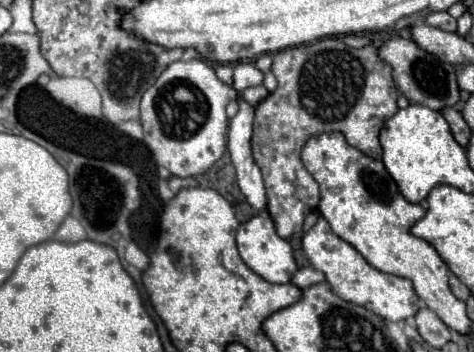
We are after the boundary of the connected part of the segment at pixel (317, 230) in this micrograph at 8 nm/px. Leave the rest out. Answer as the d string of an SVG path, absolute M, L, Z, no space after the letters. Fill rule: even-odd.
M316 211L316 215L318 215L318 221L302 237L301 246L308 261L310 261L310 265L326 275L326 283L332 287L332 291L338 297L342 297L344 301L362 305L386 321L398 323L398 321L404 321L408 317L414 317L420 309L420 297L414 293L412 281L404 279L404 277L382 273L378 269L374 269L372 265L368 265L366 259L350 243L342 241L340 237L336 237L332 233L330 225L326 223L326 219L318 211Z

